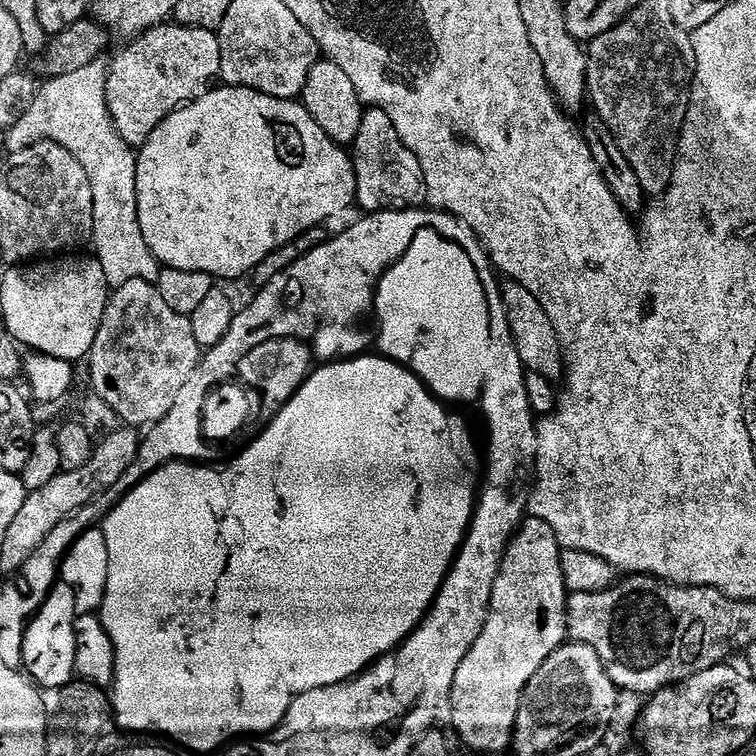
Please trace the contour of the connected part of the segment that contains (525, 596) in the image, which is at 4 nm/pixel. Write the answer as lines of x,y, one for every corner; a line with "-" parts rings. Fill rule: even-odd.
533,515
521,520
519,528
508,541
508,549
504,552
500,573
496,576
488,603
488,617
484,620
474,646
468,651
466,658
462,658
462,666
458,666
450,697
452,724
456,727
461,742
476,752
500,752
504,747
509,747
514,738
513,727
523,688
533,678
538,666
542,666
542,662
546,662
546,658
550,658
550,654
554,654
554,650
558,650
568,636
566,593
560,566
561,551
554,530
550,530
545,520

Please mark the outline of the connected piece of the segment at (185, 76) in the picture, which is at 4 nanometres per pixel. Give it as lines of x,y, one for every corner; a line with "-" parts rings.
168,22
163,26
149,28
131,41
129,48
124,48
109,63
104,78
106,92
105,104
108,114
116,128
116,133
127,144
143,146
148,135
164,121
171,112
191,104
199,96
205,96
220,75
220,38
215,31
207,28
182,28

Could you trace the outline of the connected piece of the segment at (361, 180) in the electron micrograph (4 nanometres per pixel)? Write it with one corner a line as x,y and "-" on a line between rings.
368,106
361,111
358,134
352,139
350,155
356,171
355,203
361,204
365,213
415,208
425,199
422,166
418,166
418,158
414,158
402,138
398,138
398,130
394,130
394,122
390,122
390,114
386,114
386,110

